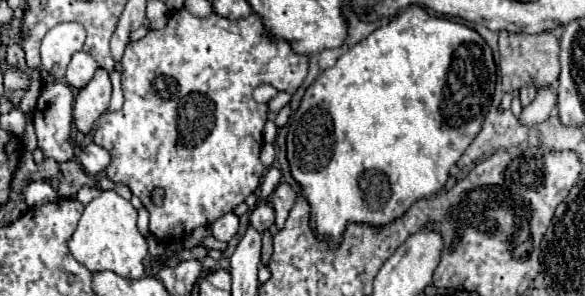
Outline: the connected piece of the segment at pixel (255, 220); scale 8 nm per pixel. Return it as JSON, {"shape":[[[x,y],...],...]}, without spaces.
{"shape":[[[258,203],[250,215],[250,225],[254,229],[270,229],[274,225],[274,207],[270,203]]]}

